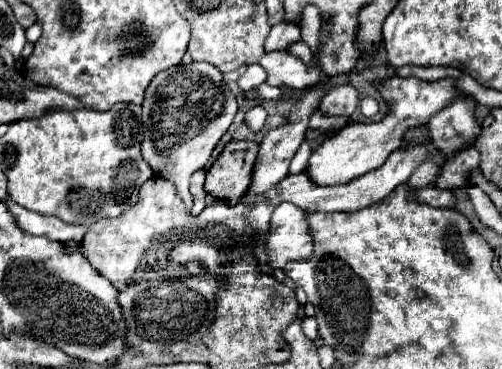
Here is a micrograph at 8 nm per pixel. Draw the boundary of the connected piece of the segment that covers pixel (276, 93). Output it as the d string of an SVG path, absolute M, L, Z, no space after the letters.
M262 83L260 87L258 87L258 93L260 93L260 99L282 99L284 97L284 93L282 93L282 89L280 87L270 87L268 83Z

